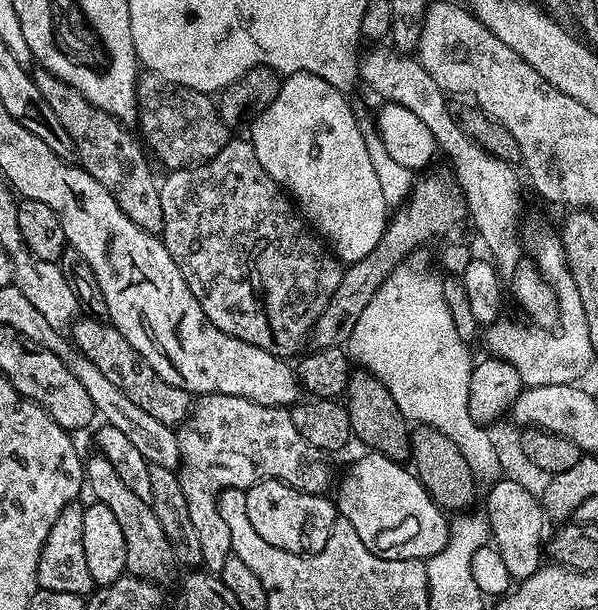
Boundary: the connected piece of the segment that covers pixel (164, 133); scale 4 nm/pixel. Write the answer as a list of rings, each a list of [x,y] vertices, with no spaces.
[[[144,72],[137,77],[136,108],[140,130],[144,133],[143,141],[150,150],[152,145],[151,153],[156,153],[169,171],[201,166],[218,156],[230,141],[230,127],[222,120],[217,103],[209,95],[163,82],[157,74]]]

